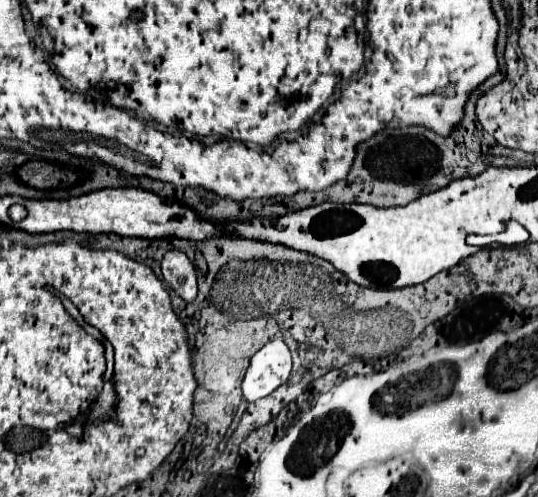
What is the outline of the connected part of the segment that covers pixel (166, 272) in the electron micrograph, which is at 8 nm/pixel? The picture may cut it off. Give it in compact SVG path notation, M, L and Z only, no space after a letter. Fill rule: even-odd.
M167 251L161 261L161 273L167 287L171 287L183 301L197 297L195 267L181 251Z

